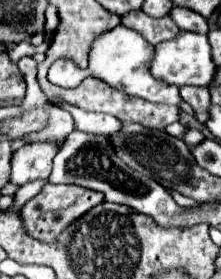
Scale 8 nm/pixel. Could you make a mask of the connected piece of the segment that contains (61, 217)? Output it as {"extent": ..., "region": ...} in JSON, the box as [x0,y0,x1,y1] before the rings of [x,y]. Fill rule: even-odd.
{"extent":[20,184,104,242],"region":[[[46,184],[42,188],[40,194],[36,194],[32,200],[28,200],[20,214],[24,218],[26,230],[30,234],[34,234],[36,240],[44,240],[44,242],[54,242],[56,236],[76,218],[80,218],[84,212],[88,212],[92,206],[98,206],[100,202],[104,202],[104,194],[96,192],[96,190],[88,190],[82,186],[70,186],[70,184]]]}

